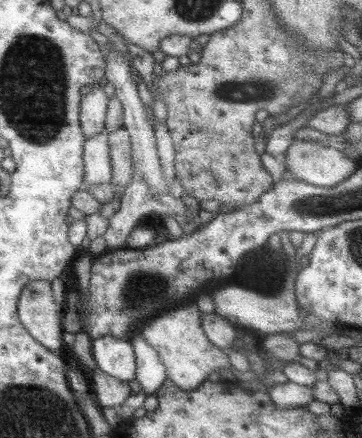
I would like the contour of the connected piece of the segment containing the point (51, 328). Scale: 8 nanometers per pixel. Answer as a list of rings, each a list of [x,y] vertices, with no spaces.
[[[33,280],[21,294],[20,319],[25,328],[57,356],[67,351],[63,342],[65,305],[53,296],[53,286],[47,280]]]

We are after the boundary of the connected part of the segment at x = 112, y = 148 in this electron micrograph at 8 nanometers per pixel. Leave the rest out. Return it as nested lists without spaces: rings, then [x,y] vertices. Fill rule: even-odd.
[[[121,126],[108,133],[109,156],[111,163],[110,183],[127,186],[132,181],[132,162],[130,161],[130,136]]]

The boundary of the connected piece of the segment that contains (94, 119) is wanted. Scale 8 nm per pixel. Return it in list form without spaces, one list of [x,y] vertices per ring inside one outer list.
[[[98,83],[89,86],[89,92],[81,97],[80,121],[85,138],[104,129],[108,98]]]

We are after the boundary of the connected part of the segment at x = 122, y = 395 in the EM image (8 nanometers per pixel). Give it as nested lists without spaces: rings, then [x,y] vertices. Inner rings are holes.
[[[99,369],[93,370],[91,384],[93,384],[93,399],[101,408],[120,406],[132,392],[126,382],[109,376]]]

